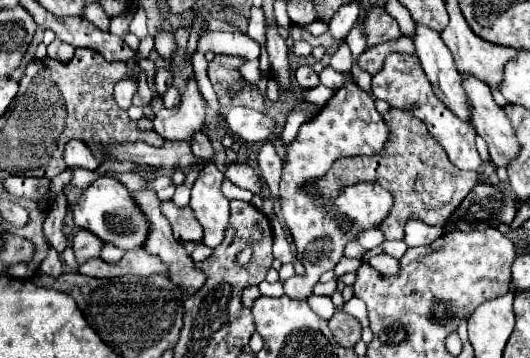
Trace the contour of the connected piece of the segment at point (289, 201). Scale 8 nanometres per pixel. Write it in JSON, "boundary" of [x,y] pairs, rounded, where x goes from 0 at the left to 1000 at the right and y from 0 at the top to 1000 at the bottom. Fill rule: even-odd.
{"boundary":[[[658,226],[640,254],[632,254],[632,265],[591,332],[568,349],[557,394],[542,411],[526,556],[534,612],[560,684],[560,723],[575,746],[575,774],[557,768],[534,791],[542,830],[579,835],[602,774],[643,729],[655,673],[670,673],[681,645],[711,640],[734,601],[742,550],[734,545],[734,534],[708,511],[674,511],[647,522],[640,534],[640,550],[625,556],[621,567],[606,550],[602,534],[579,528],[579,517],[594,517],[598,500],[617,489],[625,461],[643,439],[719,427],[730,383],[734,360],[723,327],[711,316],[696,260],[685,254],[670,226]],[[617,573],[625,573],[625,584],[617,584]],[[647,628],[658,628],[658,640],[647,640]]]}

